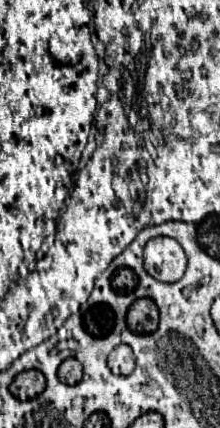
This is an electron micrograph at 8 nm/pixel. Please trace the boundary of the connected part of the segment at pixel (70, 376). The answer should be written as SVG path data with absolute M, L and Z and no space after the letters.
M75 357L65 359L58 368L58 378L62 383L74 385L81 381L81 377L83 377L83 367Z

